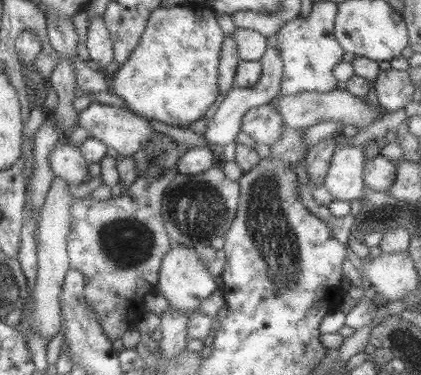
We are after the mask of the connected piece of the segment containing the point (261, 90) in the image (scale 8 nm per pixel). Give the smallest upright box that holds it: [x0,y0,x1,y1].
[200,35,283,147]

